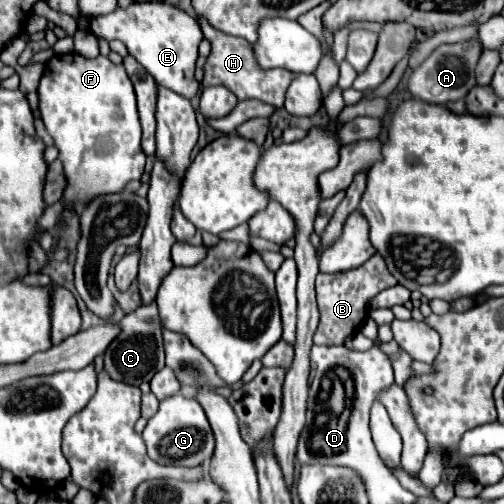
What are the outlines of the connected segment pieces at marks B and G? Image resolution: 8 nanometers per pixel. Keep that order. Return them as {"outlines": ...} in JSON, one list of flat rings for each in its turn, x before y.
{"outlines":[[[374,254,368,262,358,268,344,270,338,274,318,274,316,276,316,296,320,308,320,324,314,334,314,344,344,344,344,340,358,332,360,324,368,316,368,300,378,292,396,286,396,278,388,272,384,258]],[[180,394,170,396,160,402,160,410,156,412,156,416,152,416,148,420,148,424,142,432,142,438,146,442,148,456,152,460,156,460,158,464,194,468,194,466,208,464,208,460,212,458,214,440,212,440,212,428,208,424,208,418,206,418,202,406,198,404,198,400,190,400]]]}

